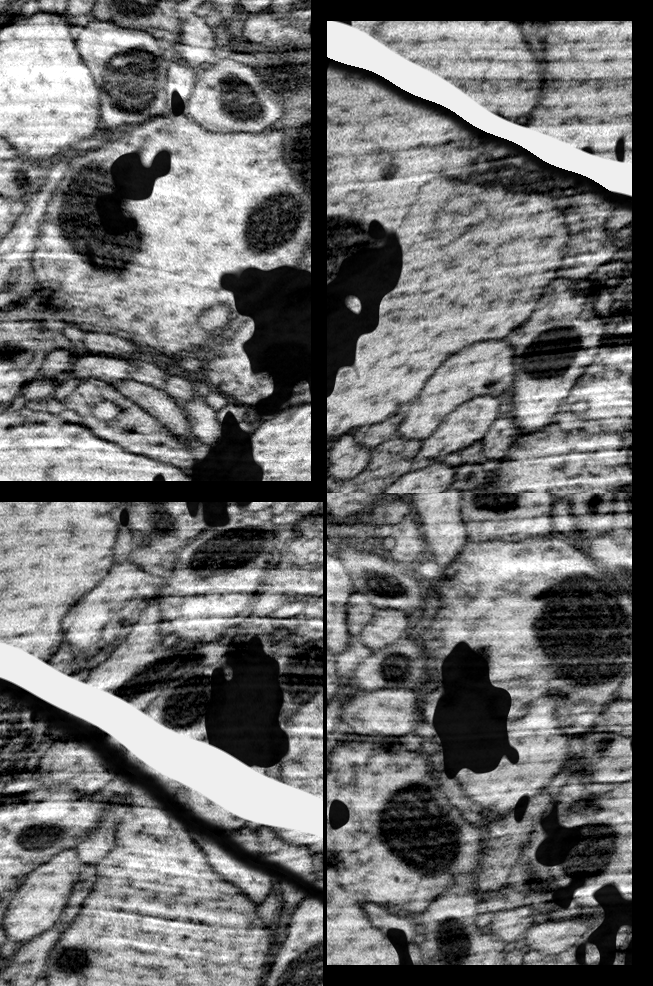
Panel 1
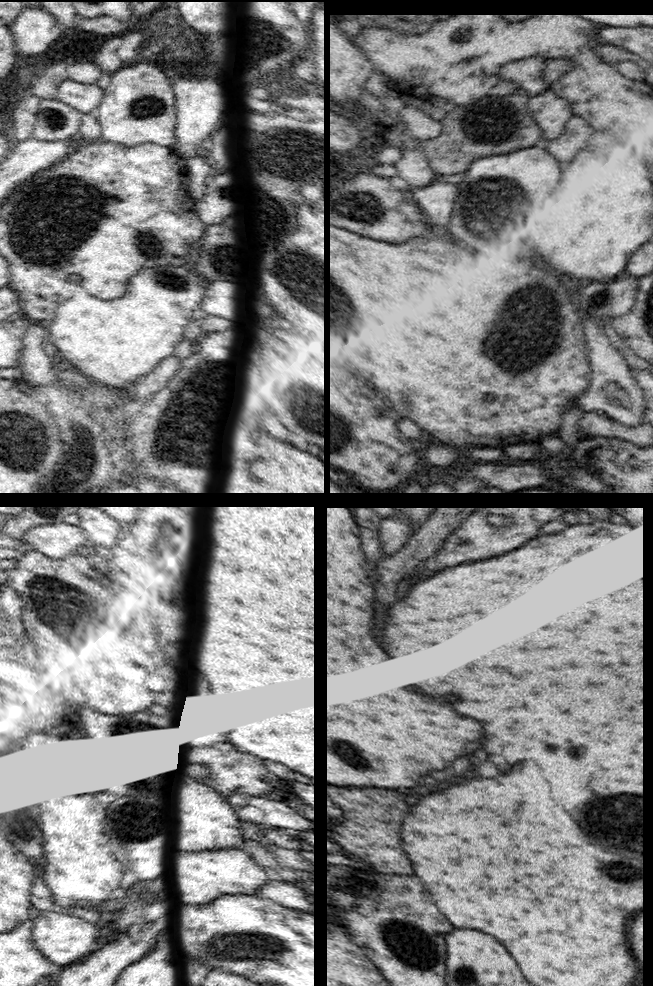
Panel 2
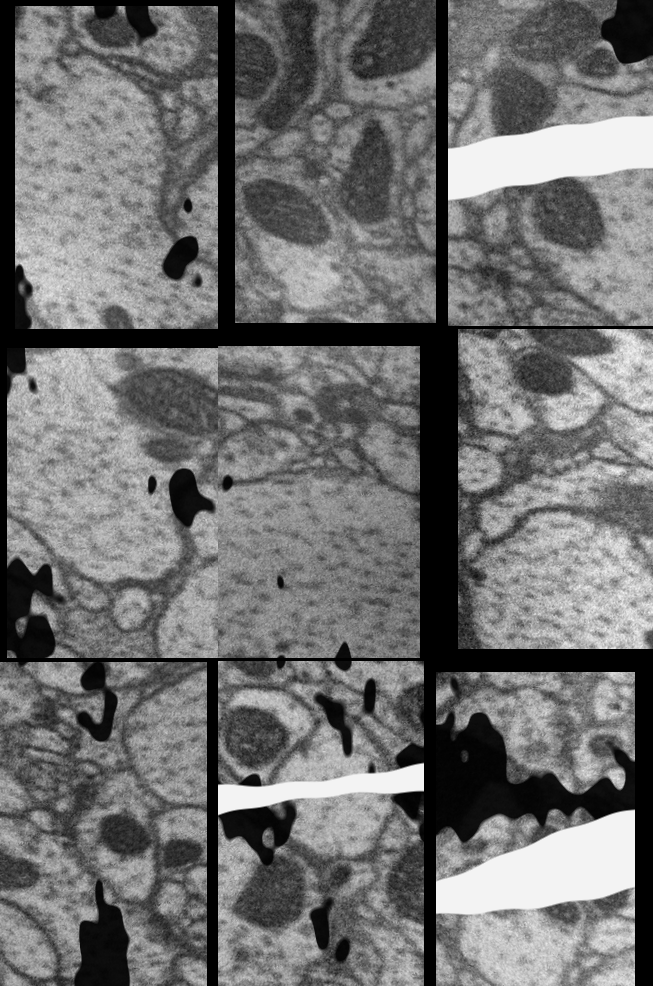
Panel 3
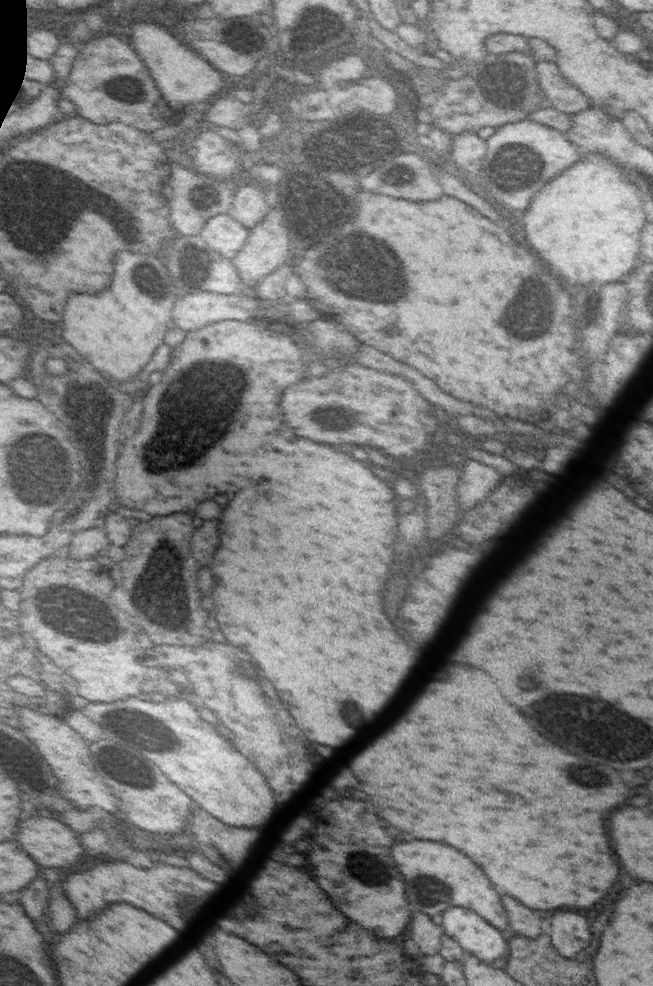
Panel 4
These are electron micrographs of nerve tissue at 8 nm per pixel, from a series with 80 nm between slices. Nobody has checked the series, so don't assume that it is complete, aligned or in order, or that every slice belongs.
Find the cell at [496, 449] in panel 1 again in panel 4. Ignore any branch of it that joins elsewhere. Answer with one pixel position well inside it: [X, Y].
[430, 938]

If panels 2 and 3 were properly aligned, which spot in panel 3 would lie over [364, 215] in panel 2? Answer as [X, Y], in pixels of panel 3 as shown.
[600, 69]

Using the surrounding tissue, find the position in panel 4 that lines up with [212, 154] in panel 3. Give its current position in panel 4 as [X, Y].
[445, 548]

